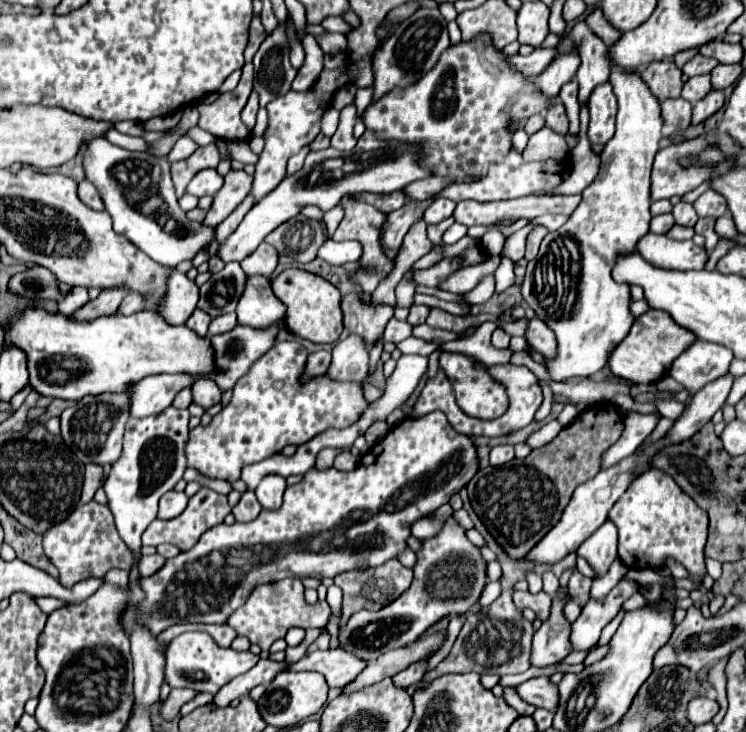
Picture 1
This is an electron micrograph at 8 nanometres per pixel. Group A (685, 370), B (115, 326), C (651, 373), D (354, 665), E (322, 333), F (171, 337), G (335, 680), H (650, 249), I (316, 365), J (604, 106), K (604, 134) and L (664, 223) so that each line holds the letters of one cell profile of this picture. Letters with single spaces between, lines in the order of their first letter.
A
B F
C
D G
E
H
I
J K
L

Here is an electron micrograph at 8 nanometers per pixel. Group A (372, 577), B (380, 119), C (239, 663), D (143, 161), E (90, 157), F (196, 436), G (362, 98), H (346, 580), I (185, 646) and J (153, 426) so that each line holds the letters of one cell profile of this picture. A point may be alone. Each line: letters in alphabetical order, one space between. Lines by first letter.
A H
B
C I
D E
F
G
J

